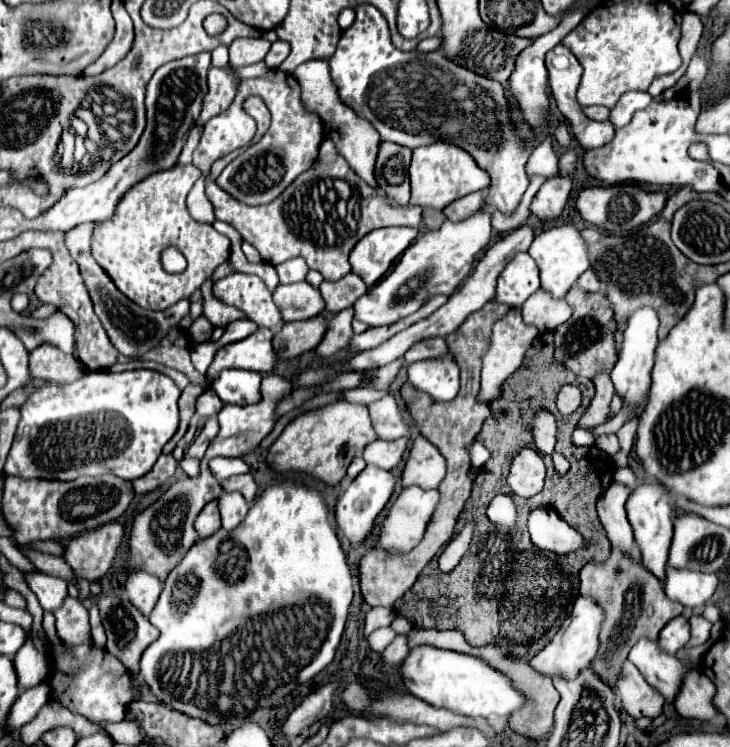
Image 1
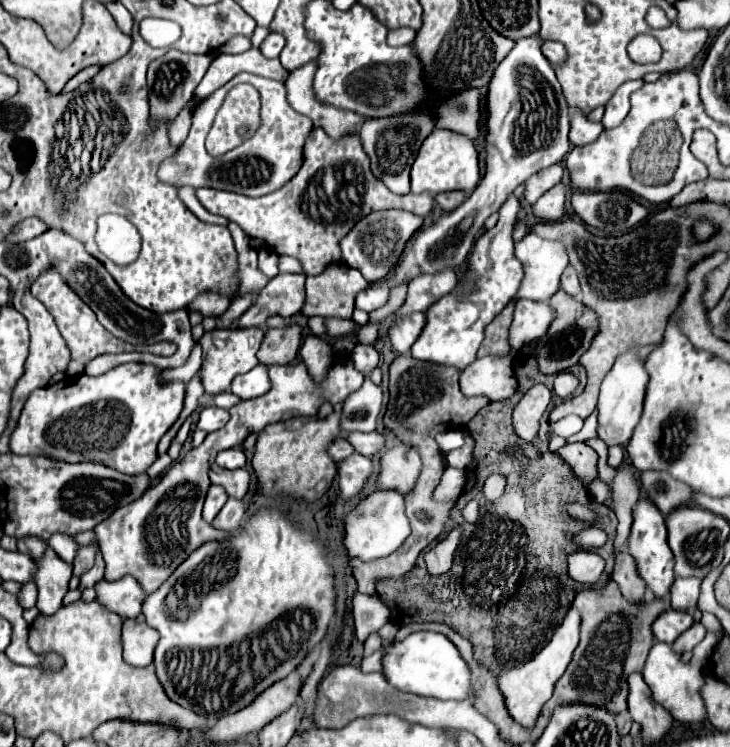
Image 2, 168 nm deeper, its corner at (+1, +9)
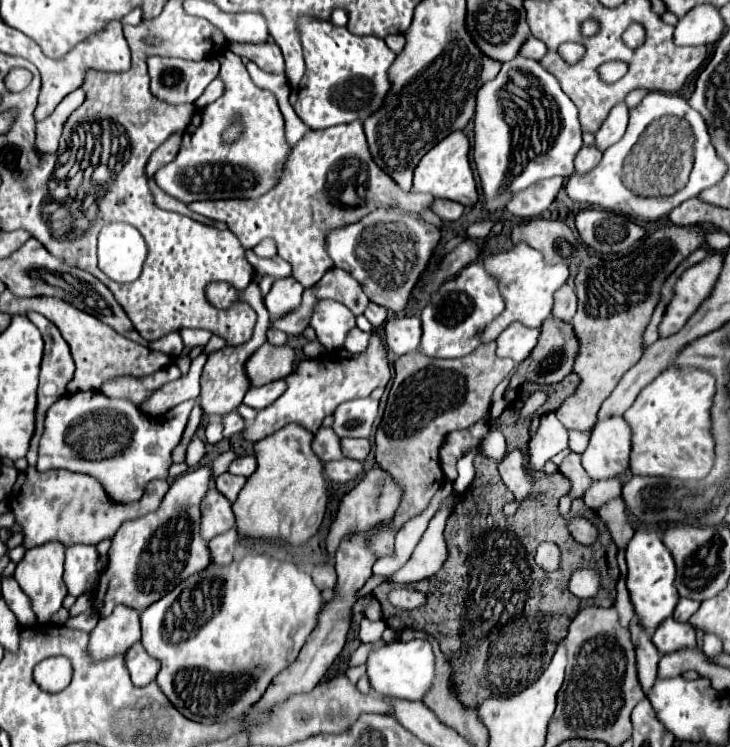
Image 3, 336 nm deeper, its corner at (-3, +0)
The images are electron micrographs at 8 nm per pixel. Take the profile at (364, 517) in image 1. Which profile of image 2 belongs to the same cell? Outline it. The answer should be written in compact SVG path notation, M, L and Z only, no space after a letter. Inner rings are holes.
M354 454L354 456L348 456L346 460L336 462L336 468L338 468L338 482L340 482L342 496L352 498L362 490L366 478L370 476L372 460L362 454Z

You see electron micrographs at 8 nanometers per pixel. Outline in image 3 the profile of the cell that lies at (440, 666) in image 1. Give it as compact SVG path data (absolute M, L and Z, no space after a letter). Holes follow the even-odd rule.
M412 639L408 643L404 641L386 643L382 649L370 653L366 665L368 665L368 677L372 683L372 689L392 699L422 701L424 695L432 689L434 677L436 677L434 651L432 651L432 645L424 639Z

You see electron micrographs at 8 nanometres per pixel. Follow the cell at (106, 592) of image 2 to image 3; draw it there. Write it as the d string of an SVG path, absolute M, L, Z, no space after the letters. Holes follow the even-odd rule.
M118 605L108 617L98 621L94 631L90 633L88 649L92 657L104 659L104 657L112 657L118 653L126 653L138 639L140 639L140 613L128 605Z

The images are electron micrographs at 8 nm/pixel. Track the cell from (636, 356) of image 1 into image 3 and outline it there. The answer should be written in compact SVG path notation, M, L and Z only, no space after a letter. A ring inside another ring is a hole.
M622 415L598 421L590 435L590 445L582 453L582 465L592 479L616 477L628 469L632 449L632 429Z

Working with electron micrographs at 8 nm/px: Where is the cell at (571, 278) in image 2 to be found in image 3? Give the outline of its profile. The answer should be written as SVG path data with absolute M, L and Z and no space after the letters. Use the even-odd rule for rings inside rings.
M562 285L556 293L554 293L554 309L552 315L560 317L562 321L570 321L576 313L576 291L572 285Z

